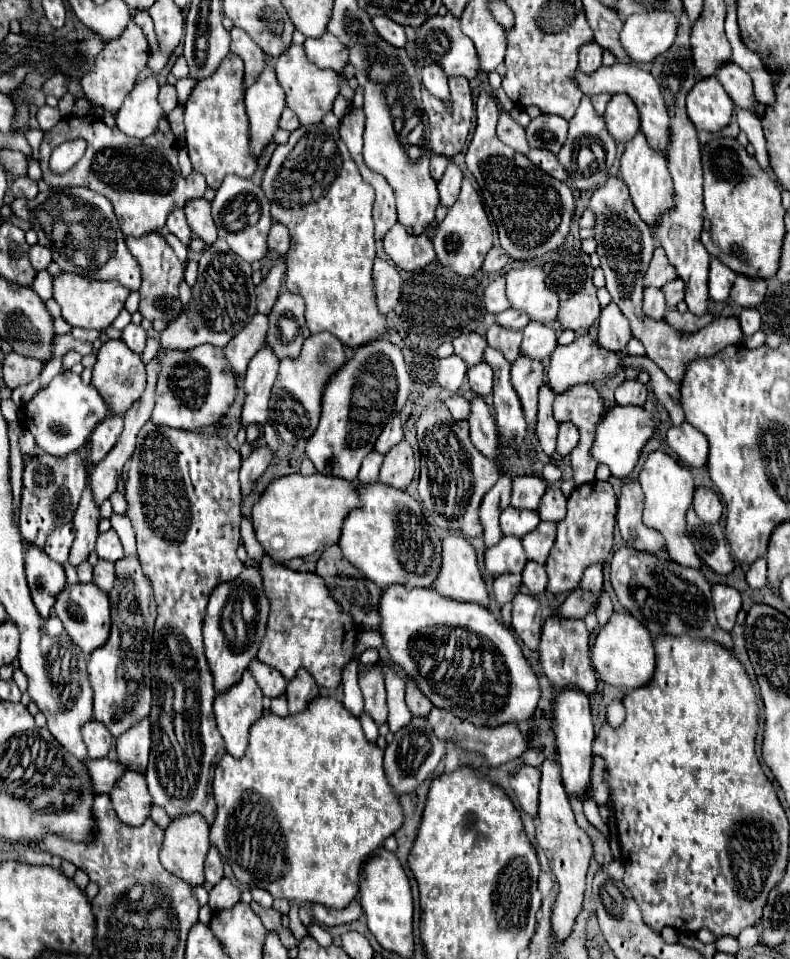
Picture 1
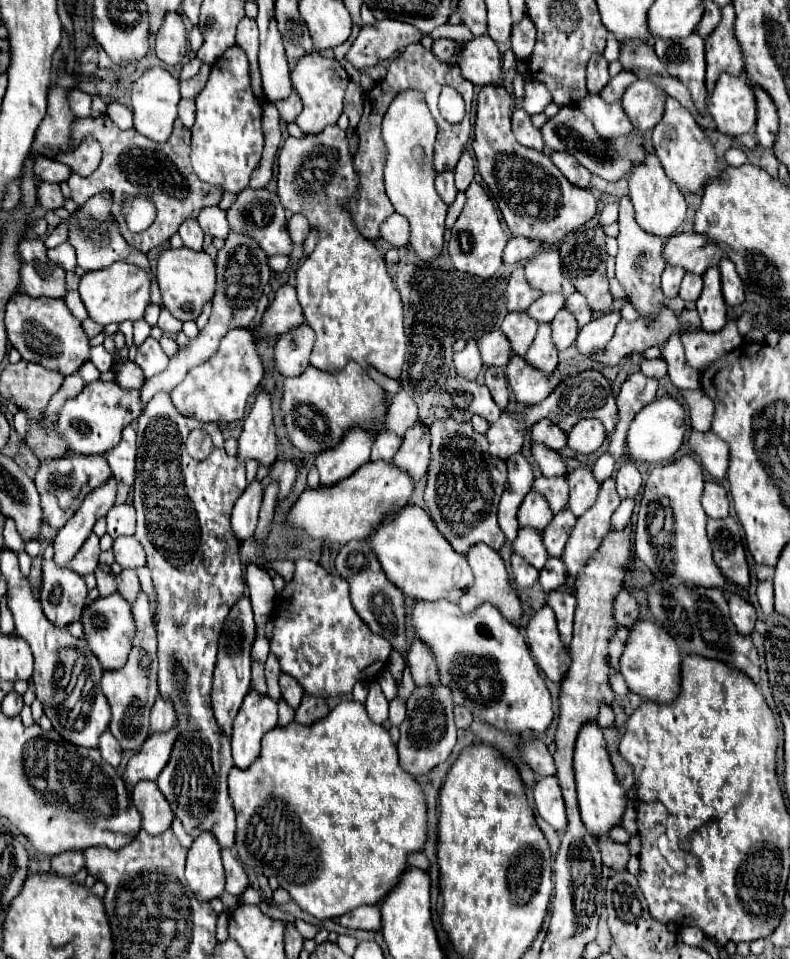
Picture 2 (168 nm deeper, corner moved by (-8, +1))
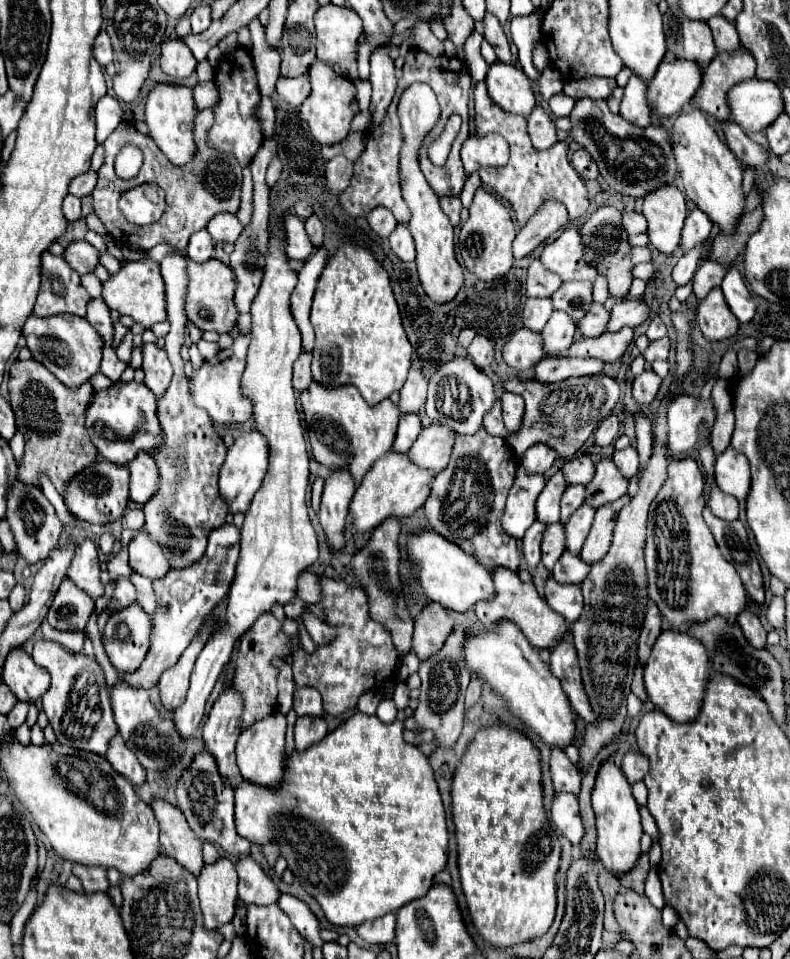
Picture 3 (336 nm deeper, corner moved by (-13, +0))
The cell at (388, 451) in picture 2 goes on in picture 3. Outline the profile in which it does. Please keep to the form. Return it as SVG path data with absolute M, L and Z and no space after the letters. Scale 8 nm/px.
M411 412L411 414L401 414L399 418L399 430L397 430L397 438L393 444L395 452L407 452L413 442L417 440L417 436L421 434L421 418L419 414Z

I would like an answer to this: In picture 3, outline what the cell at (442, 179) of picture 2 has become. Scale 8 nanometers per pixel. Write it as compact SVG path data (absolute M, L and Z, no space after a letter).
M443 196L441 198L441 208L449 216L451 224L457 226L459 224L459 214L461 214L461 200L459 200L459 196Z

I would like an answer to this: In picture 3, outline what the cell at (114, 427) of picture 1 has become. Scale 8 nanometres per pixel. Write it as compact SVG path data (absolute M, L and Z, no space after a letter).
M139 454L129 466L131 470L131 502L143 506L159 492L159 468L155 458Z

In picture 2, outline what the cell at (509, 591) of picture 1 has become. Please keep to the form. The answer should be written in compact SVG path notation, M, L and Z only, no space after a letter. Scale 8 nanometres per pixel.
M512 557L512 577L518 589L530 589L538 579L538 571L526 565L526 561L522 561L520 557Z

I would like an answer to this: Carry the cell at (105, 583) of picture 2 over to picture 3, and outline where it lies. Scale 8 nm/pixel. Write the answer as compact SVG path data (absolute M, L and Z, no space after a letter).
M119 578L119 580L117 580L115 598L119 600L119 604L121 604L123 608L137 604L137 600L135 600L135 586L131 584L131 580L127 580L127 578Z

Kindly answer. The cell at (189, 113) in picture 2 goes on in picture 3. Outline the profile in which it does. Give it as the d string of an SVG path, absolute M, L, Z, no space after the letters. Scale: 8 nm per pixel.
M215 78L209 82L199 82L195 88L195 104L199 110L203 108L213 108L219 102L219 88L215 84Z

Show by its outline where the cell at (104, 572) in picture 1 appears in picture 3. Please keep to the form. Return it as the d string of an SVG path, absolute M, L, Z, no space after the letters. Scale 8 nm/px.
M133 574L131 582L137 588L137 602L139 602L139 606L147 614L153 614L157 610L157 606L159 606L157 598L155 598L155 592L153 592L153 580L149 580L145 576L139 576L139 574Z

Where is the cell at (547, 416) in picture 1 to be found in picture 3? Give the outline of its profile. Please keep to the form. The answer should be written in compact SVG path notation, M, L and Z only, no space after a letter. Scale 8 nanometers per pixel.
M531 446L519 458L519 462L521 462L521 466L525 468L527 474L543 474L545 470L549 470L553 466L555 458L557 458L557 454L549 446L535 446L535 448Z

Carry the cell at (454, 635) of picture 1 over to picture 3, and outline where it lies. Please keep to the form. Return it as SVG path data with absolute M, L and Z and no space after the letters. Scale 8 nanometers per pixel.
M501 622L495 630L467 636L465 646L467 668L471 674L481 674L495 688L499 696L507 702L511 712L515 712L539 738L553 746L565 748L575 740L575 718L567 696L559 686L559 680L551 674L549 666L541 660L539 652L527 642L527 638L511 622Z

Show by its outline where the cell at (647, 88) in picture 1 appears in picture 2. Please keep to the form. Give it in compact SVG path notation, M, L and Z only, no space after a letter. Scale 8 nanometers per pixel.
M666 97L662 121L652 131L652 143L654 143L654 151L656 151L662 167L666 169L668 177L680 189L688 189L688 191L696 193L704 183L718 177L718 173L720 173L714 147L710 145L702 127L696 123L694 115L688 109L684 109L674 97Z

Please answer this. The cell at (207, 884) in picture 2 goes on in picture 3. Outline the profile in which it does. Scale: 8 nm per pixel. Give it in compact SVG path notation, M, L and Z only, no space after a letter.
M227 858L205 866L199 876L199 902L203 912L203 928L217 930L235 916L237 902L237 870Z

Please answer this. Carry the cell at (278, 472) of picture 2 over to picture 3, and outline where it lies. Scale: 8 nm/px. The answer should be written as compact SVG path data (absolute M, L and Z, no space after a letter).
M283 216L269 220L269 254L265 258L265 274L259 286L259 294L251 304L251 344L247 352L247 368L241 380L241 394L253 406L253 430L263 434L269 444L269 470L263 478L259 492L255 494L251 508L245 514L241 528L241 558L235 578L229 588L225 626L215 632L191 672L191 686L187 700L175 710L175 726L189 738L203 718L205 702L223 670L229 662L239 636L249 632L261 614L271 612L273 604L289 604L297 596L297 578L319 556L319 544L315 530L307 516L305 492L309 478L309 454L297 412L295 390L291 386L291 366L301 354L301 334L291 316L291 294L297 284L297 272L289 266L285 252Z

